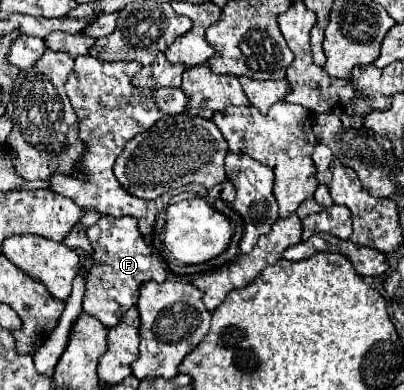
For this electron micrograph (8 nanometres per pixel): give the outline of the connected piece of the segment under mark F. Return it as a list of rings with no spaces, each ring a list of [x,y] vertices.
[[[100,217],[98,223],[88,229],[88,239],[94,249],[94,265],[86,279],[84,311],[100,319],[106,327],[114,327],[120,317],[136,305],[140,285],[146,281],[164,283],[168,269],[158,253],[146,245],[138,231],[138,219],[134,217]]]

